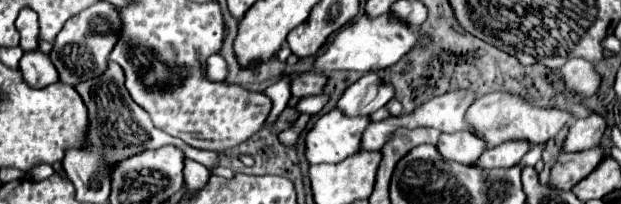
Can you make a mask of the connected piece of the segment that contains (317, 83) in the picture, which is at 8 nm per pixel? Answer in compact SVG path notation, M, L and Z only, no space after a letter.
M304 71L296 73L290 79L290 91L294 97L308 97L308 95L318 95L322 93L326 85L326 77L316 73L316 71Z

